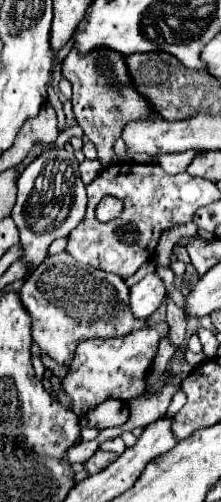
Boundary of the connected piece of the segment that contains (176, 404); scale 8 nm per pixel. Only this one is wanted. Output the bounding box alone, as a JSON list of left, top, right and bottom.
[166,391,187,417]

